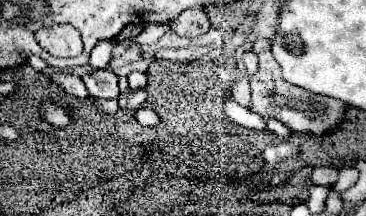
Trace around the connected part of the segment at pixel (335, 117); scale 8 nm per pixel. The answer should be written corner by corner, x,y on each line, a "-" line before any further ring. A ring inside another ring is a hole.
260,38
254,42
252,52
258,56
260,60
260,68
258,72
250,78
250,86
252,86
252,110
260,116
274,116
278,118
282,124
286,124
290,130
296,132
310,132
310,134
324,134
326,130
334,128
336,124
340,124
346,104
334,98
326,98
320,94
312,94
306,90
300,90
288,82
284,82
282,74
280,74
280,66
278,62
272,58
272,50
270,50
270,40

